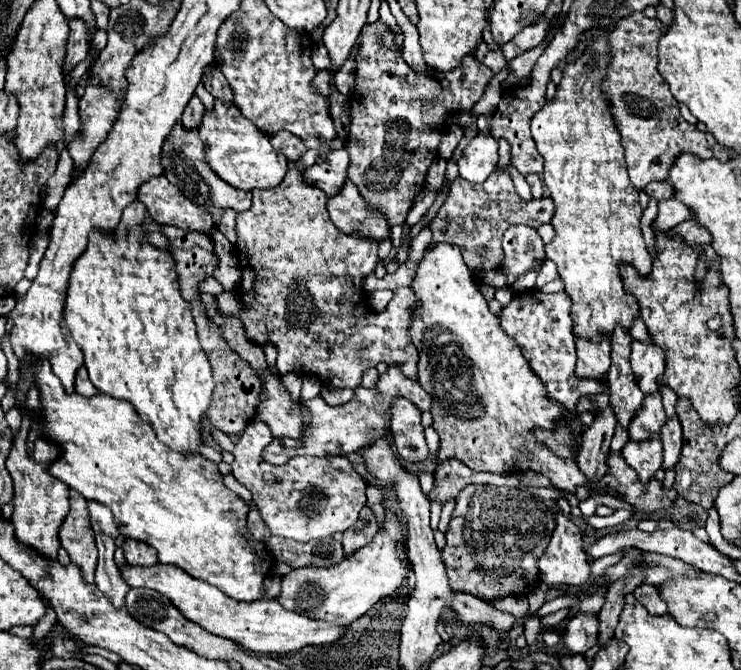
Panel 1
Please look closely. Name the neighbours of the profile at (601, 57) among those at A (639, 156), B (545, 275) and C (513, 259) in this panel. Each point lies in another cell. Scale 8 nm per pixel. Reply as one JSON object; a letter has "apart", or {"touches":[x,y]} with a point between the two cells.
{"A":{"touches":[613,116]},"B":{"touches":[556,266]},"C":{"touches":[544,252]}}

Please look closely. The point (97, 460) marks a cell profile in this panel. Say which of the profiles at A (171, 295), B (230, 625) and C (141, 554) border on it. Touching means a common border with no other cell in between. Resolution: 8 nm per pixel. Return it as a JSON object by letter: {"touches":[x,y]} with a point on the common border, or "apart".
{"A":{"touches":[149,424]},"B":{"touches":[209,583]},"C":{"touches":[147,544]}}

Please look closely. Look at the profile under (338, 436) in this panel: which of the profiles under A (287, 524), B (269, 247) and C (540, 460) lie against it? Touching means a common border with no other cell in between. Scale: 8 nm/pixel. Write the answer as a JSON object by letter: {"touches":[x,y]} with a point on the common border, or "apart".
{"A":{"touches":[294,456]},"B":{"touches":[402,371]},"C":{"touches":[425,392]}}

